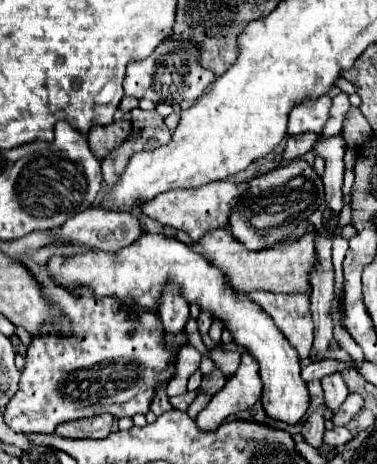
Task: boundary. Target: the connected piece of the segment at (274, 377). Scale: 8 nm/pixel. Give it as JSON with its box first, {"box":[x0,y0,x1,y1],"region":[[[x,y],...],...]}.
{"box":[48,233,310,423],"region":[[[142,233],[142,237],[118,253],[106,251],[88,251],[76,257],[52,257],[48,263],[50,275],[66,289],[74,291],[78,285],[90,287],[98,299],[116,297],[122,305],[140,305],[146,309],[156,307],[162,287],[166,281],[174,281],[184,289],[184,297],[188,303],[198,301],[202,309],[210,309],[212,317],[218,317],[226,329],[232,331],[232,337],[238,345],[246,347],[260,363],[260,377],[264,383],[262,391],[262,407],[268,417],[298,423],[310,407],[310,395],[304,379],[300,377],[300,361],[298,353],[294,353],[290,341],[282,335],[282,331],[274,325],[272,317],[264,313],[256,303],[248,299],[248,295],[236,293],[228,287],[226,277],[210,265],[200,253],[192,247],[178,243],[178,239],[170,239],[162,233]]]}

